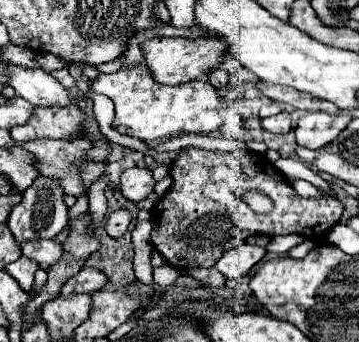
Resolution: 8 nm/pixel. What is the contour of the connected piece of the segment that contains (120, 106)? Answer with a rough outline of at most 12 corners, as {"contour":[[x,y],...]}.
{"contour":[[145,65],[99,73],[111,123],[153,143],[223,125],[207,81],[159,85]]}

